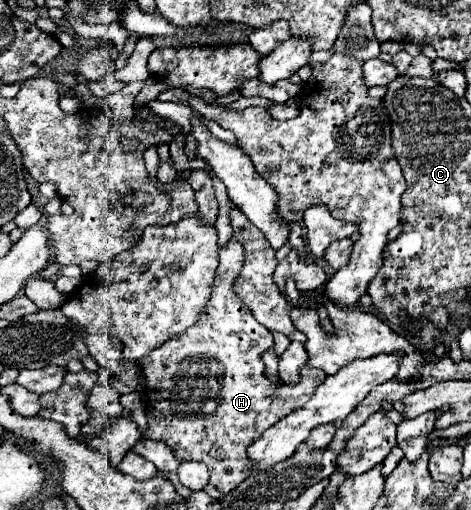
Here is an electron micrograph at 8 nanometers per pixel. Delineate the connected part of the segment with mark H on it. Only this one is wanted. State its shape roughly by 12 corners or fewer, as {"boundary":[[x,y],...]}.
{"boundary":[[220,250],[198,322],[148,352],[144,438],[230,492],[272,420],[272,332]]}

